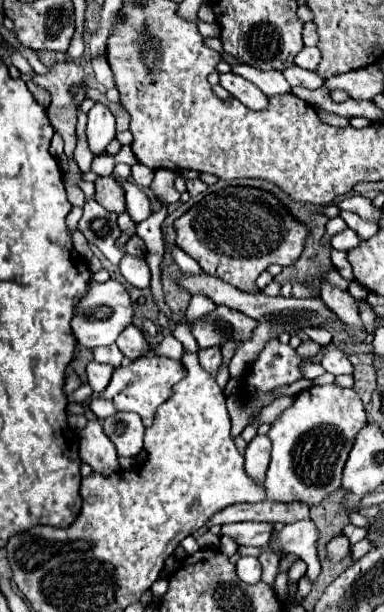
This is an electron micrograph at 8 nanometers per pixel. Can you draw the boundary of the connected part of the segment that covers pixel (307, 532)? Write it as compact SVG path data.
M303 519L291 525L285 525L279 531L279 545L287 551L297 555L301 561L307 563L307 573L311 583L321 572L321 564L318 557L317 542L319 541L319 529L311 519Z

